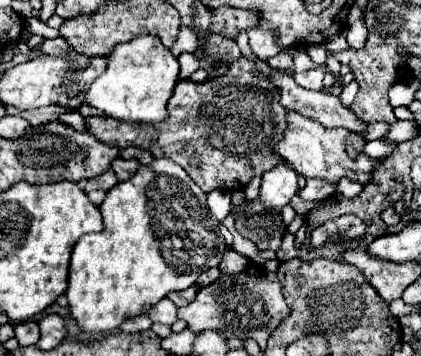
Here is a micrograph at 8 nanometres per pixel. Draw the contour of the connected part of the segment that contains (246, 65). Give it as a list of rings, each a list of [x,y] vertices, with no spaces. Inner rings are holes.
[[[240,32],[236,38],[236,44],[242,52],[242,60],[236,60],[226,72],[222,72],[216,78],[208,78],[206,82],[192,82],[178,78],[176,88],[172,92],[172,98],[168,100],[168,116],[164,122],[120,122],[110,116],[88,116],[86,126],[88,132],[92,132],[102,142],[112,142],[114,146],[128,148],[136,146],[142,150],[148,150],[154,158],[170,158],[178,166],[182,166],[188,176],[200,186],[206,194],[212,190],[242,190],[254,176],[262,176],[266,170],[270,170],[274,164],[280,164],[280,158],[272,156],[272,146],[276,146],[276,140],[280,140],[280,134],[284,132],[284,118],[286,110],[280,106],[280,94],[266,76],[260,76],[254,54],[248,46],[248,34]],[[192,154],[200,154],[200,168],[192,164]]]

